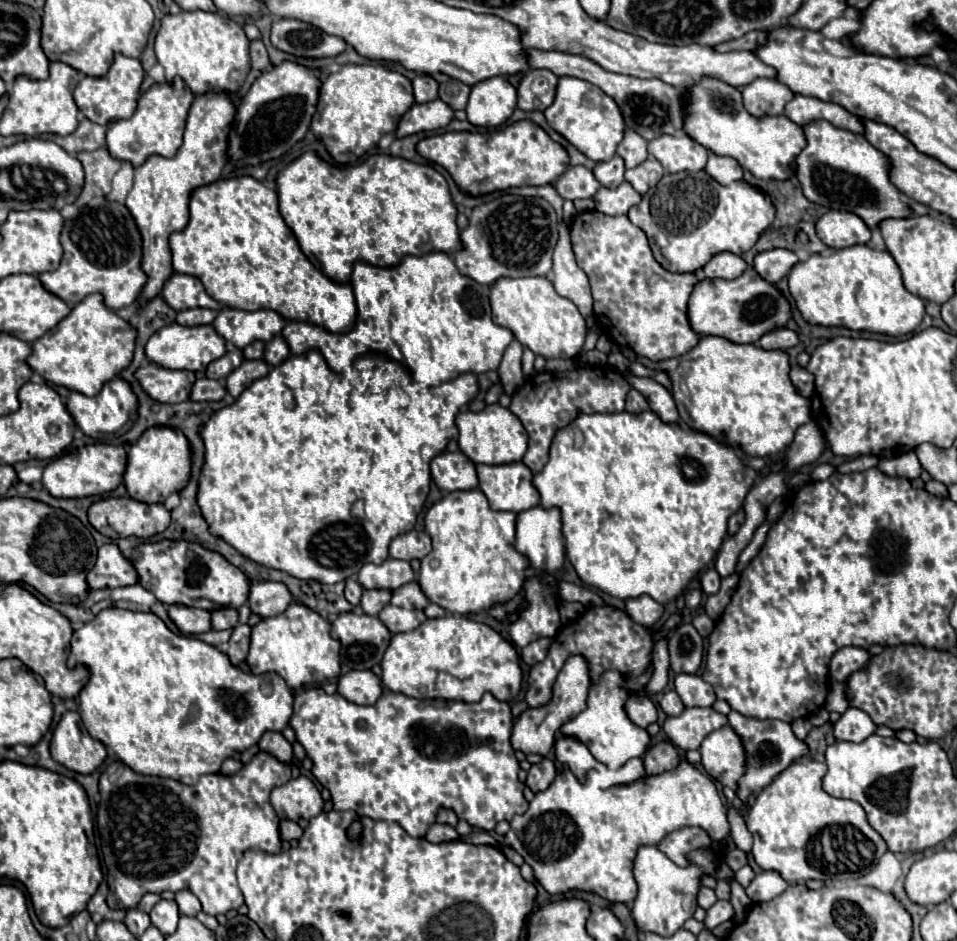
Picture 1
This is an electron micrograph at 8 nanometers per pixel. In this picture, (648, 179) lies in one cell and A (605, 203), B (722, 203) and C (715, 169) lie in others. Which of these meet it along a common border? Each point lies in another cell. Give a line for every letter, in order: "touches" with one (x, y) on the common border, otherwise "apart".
A: touches (633, 187)
B: touches (654, 185)
C: apart

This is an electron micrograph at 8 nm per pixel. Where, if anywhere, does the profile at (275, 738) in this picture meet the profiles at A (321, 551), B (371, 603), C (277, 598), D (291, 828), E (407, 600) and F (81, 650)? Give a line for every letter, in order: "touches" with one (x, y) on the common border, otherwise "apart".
A: apart
B: apart
C: apart
D: apart
E: apart
F: touches (266, 731)

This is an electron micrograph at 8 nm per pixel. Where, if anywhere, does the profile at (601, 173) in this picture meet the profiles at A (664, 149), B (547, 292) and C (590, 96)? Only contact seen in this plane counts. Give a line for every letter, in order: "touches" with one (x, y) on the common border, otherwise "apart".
A: apart
B: apart
C: touches (605, 160)

